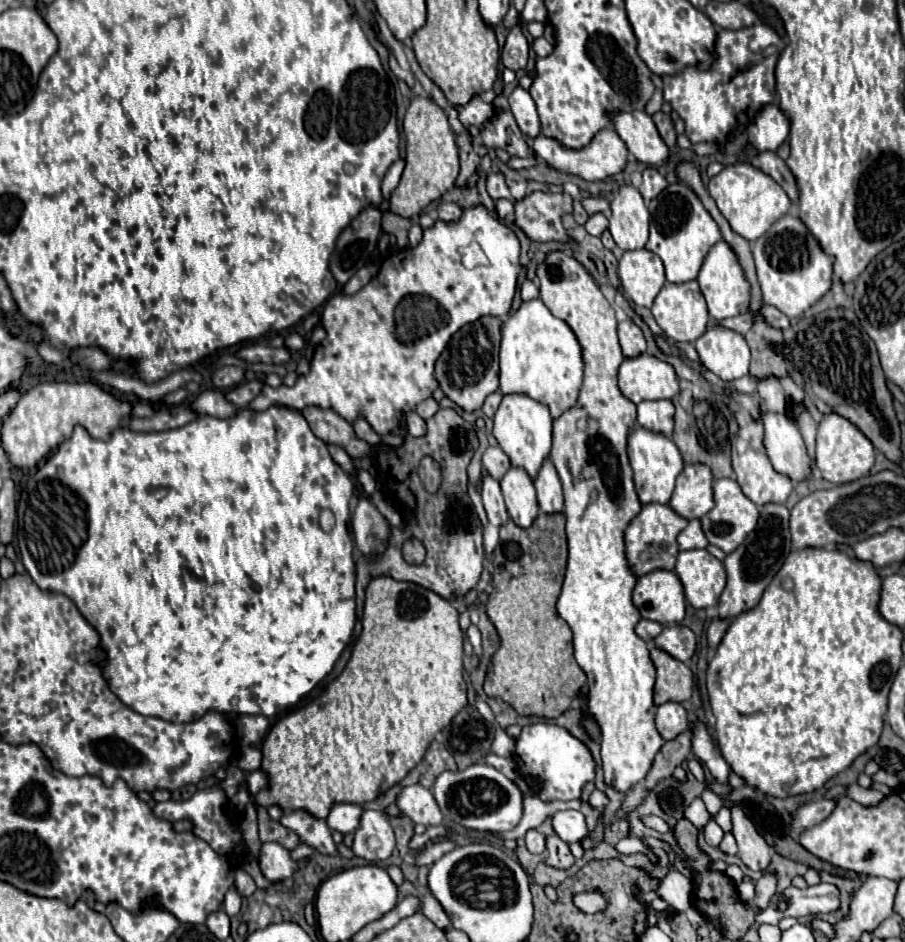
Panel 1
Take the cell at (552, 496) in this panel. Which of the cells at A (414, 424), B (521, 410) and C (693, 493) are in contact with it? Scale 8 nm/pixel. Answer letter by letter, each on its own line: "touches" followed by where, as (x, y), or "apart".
A: apart
B: touches (539, 469)
C: apart

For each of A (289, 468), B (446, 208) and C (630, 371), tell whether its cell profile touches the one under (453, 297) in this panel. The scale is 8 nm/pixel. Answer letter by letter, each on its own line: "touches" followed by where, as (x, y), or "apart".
A: touches (274, 404)
B: touches (450, 221)
C: apart

